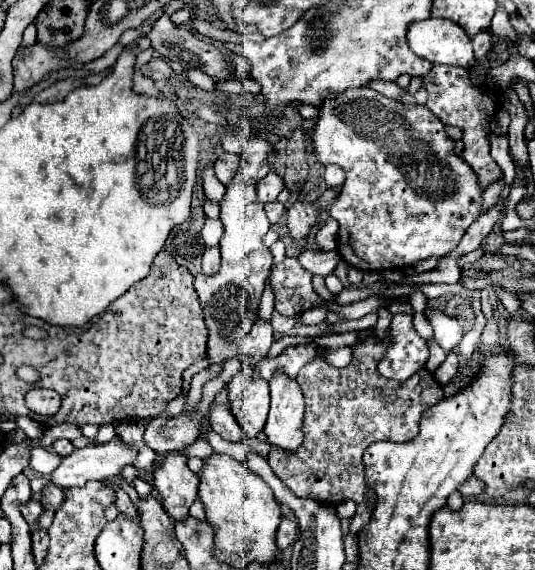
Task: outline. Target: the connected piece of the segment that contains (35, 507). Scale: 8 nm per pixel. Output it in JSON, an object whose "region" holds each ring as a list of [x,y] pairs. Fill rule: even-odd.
{"region":[[[31,499],[27,505],[21,505],[21,515],[25,517],[25,521],[29,525],[35,525],[37,523],[41,511],[43,511],[43,505],[39,501],[35,501],[35,499]]]}

